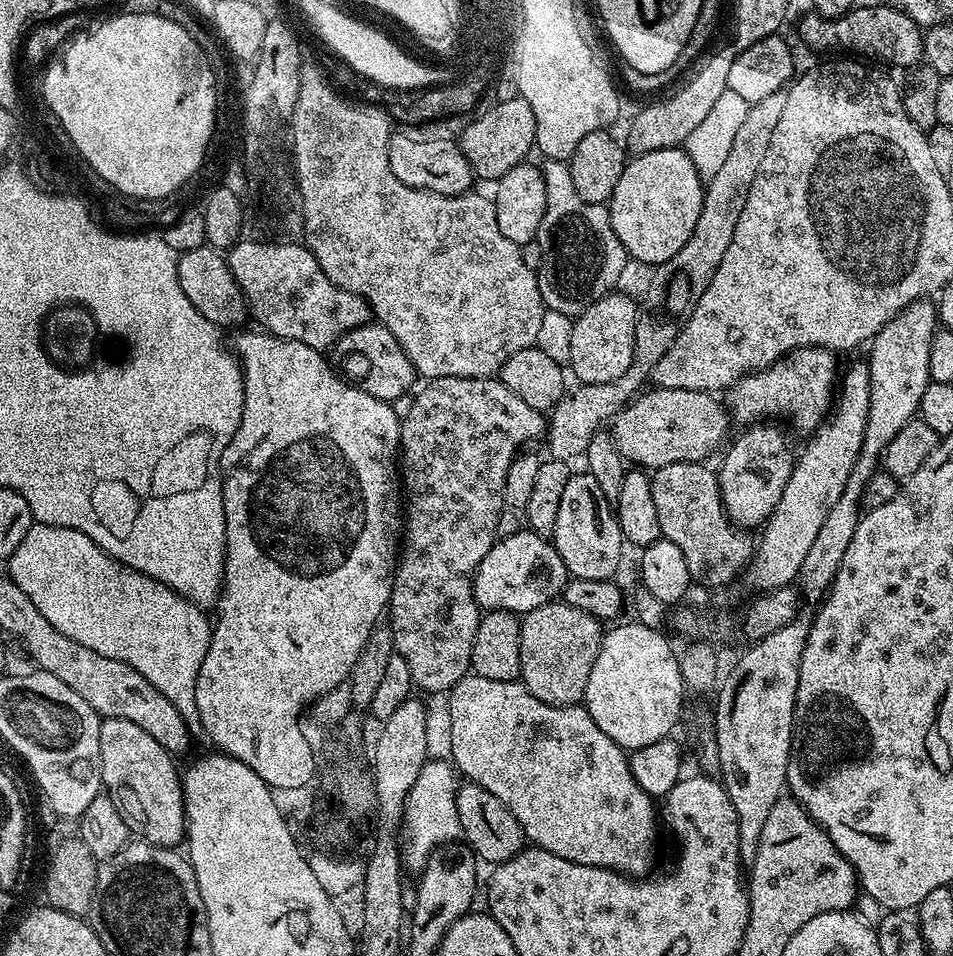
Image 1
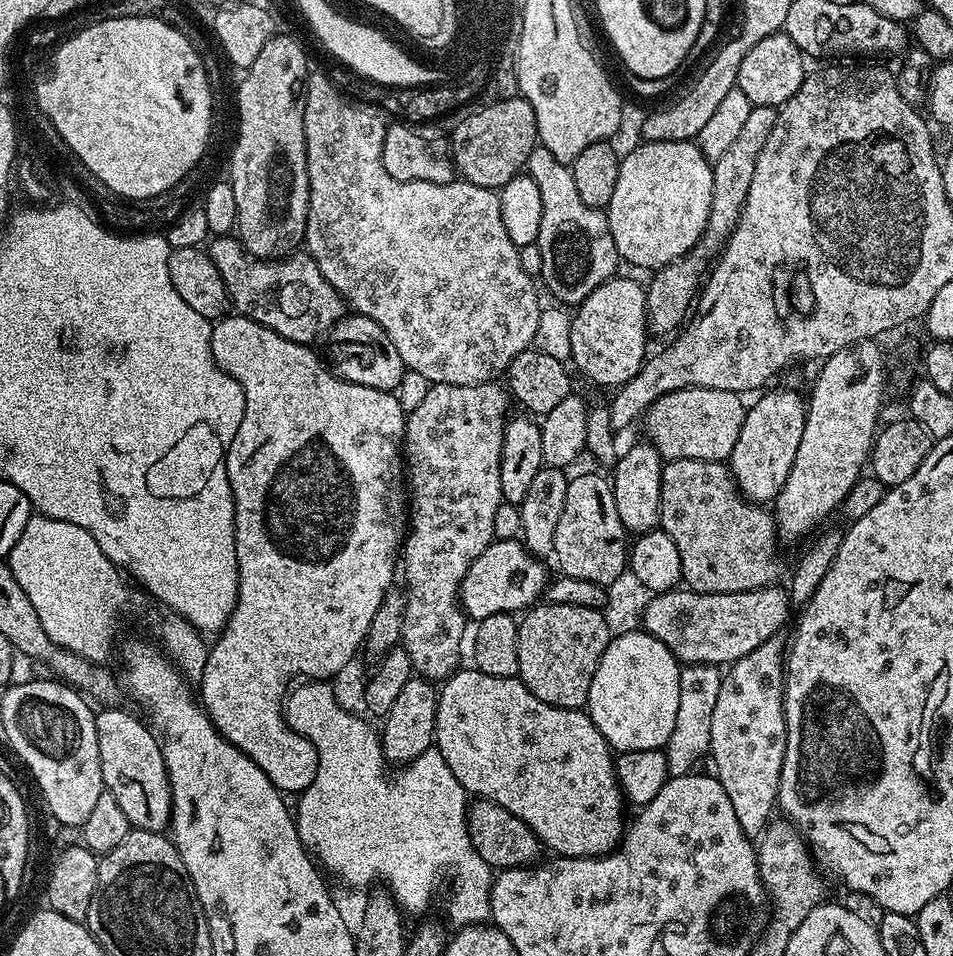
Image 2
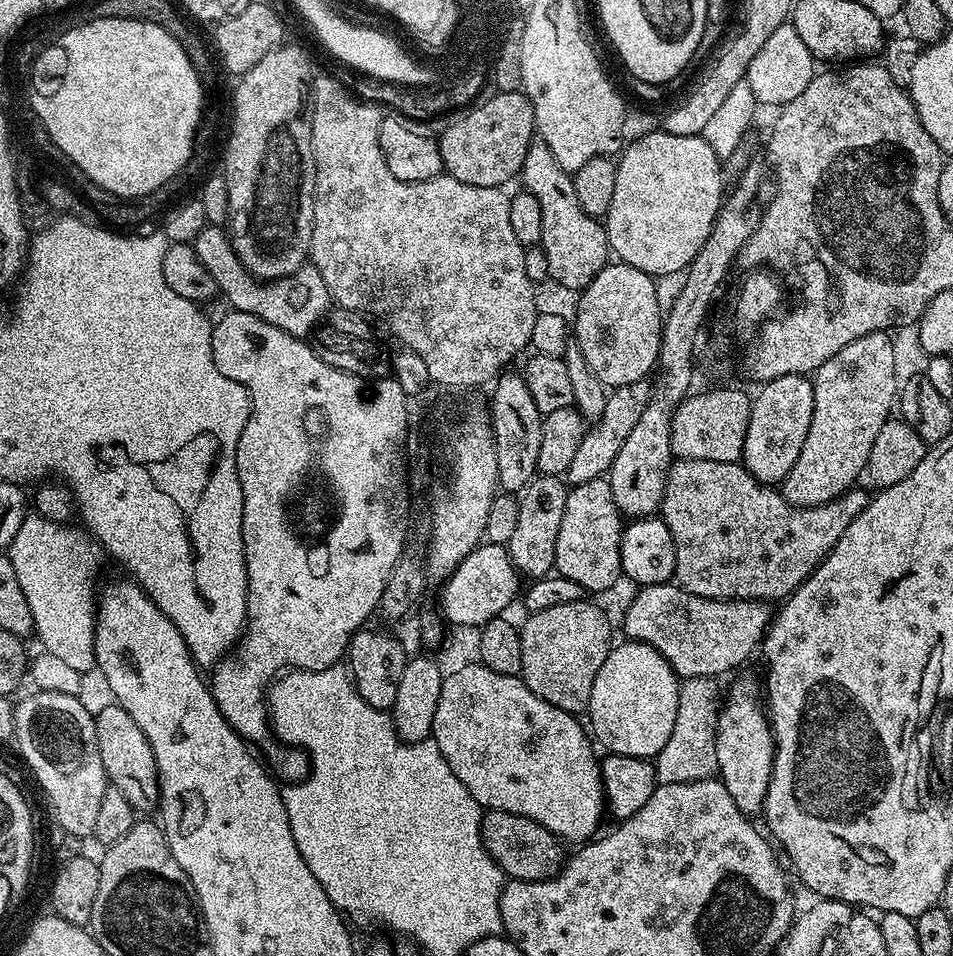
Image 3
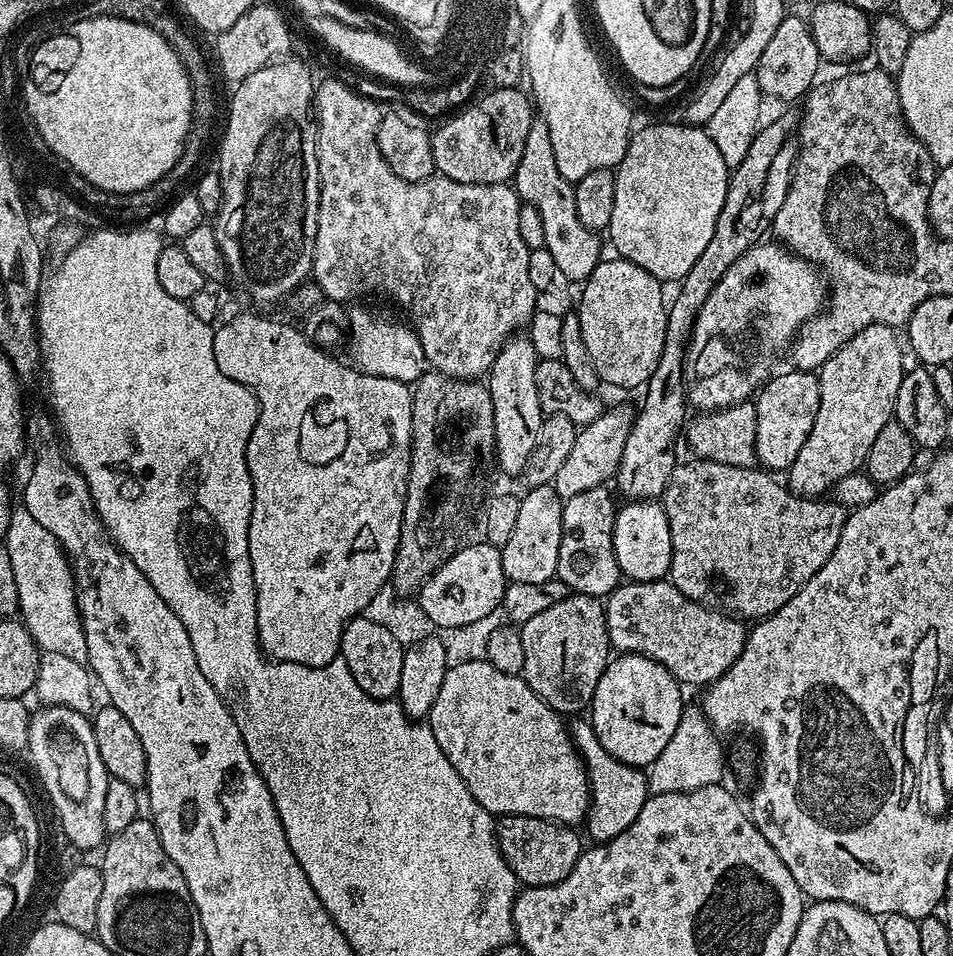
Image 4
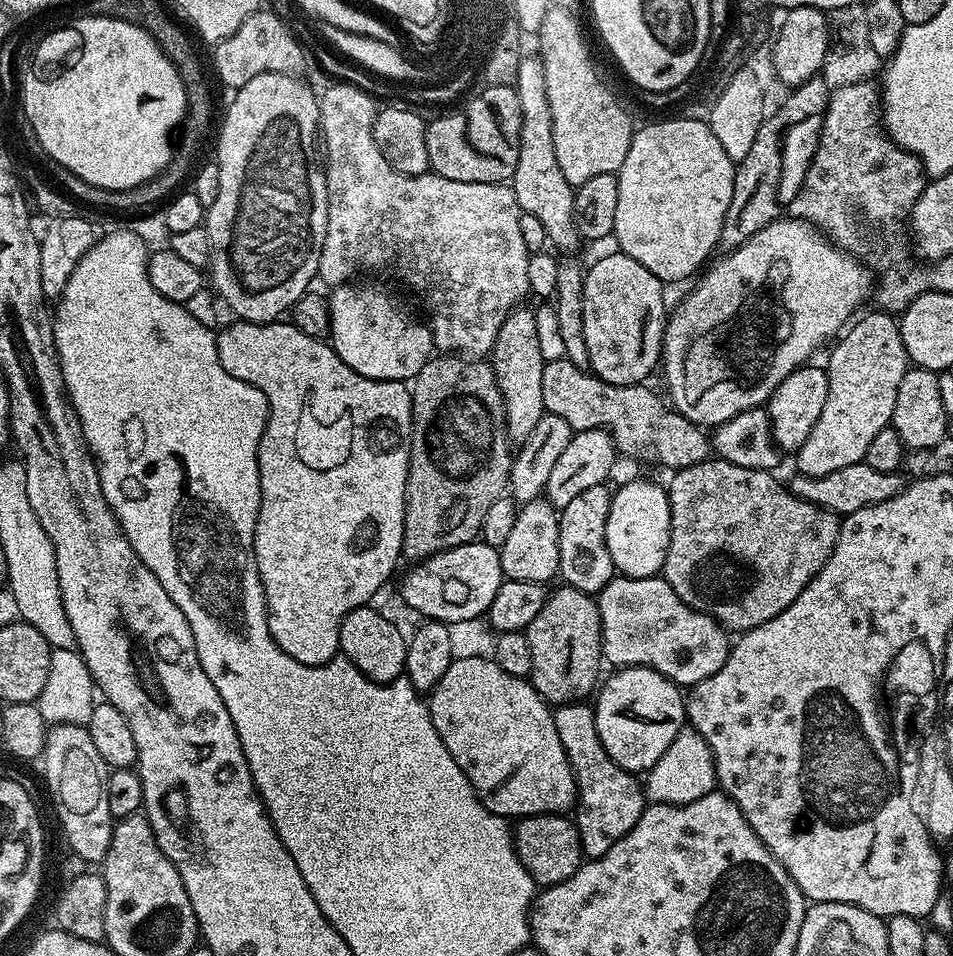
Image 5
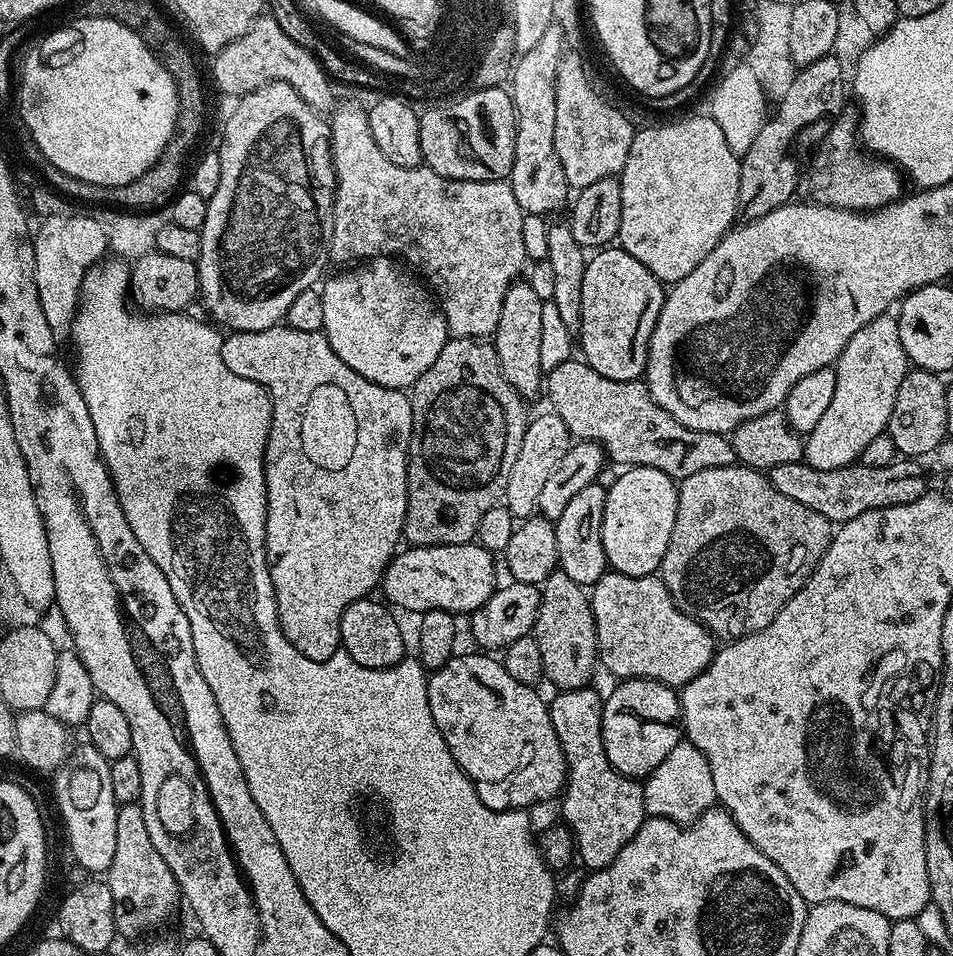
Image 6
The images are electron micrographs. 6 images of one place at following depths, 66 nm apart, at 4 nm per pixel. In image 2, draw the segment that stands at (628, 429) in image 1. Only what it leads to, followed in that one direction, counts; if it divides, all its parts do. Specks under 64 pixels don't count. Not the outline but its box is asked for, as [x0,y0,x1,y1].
[642,388,746,461]

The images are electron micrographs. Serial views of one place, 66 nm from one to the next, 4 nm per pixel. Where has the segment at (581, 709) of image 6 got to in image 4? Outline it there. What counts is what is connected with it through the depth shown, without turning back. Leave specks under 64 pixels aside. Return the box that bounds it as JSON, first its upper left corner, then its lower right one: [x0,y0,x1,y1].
[570,718,650,842]

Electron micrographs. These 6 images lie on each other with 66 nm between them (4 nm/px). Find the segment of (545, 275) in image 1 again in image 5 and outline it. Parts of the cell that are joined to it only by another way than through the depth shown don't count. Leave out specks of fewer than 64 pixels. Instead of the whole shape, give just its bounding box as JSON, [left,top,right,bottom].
[510,55,582,254]

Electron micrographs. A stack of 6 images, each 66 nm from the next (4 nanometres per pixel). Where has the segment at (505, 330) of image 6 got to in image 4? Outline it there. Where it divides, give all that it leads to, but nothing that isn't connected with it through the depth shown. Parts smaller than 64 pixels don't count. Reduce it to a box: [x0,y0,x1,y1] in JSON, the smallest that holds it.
[486,334,546,478]

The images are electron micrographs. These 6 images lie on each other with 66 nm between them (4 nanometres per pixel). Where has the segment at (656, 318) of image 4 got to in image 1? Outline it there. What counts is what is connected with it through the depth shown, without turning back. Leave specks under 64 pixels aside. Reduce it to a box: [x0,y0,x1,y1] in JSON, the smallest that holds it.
[568,290,637,384]

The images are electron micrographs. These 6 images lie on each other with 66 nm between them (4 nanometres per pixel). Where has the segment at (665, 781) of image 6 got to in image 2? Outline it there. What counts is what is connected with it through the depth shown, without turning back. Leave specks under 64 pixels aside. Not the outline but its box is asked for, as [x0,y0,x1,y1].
[664,664,724,776]

